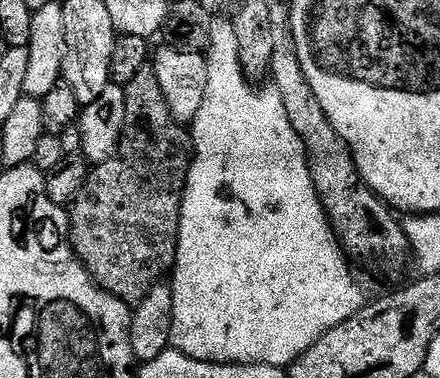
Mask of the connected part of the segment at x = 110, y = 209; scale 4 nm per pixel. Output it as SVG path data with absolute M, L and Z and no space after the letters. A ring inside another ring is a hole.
M146 66L141 72L132 78L129 84L124 85L125 101L127 102L127 114L125 115L125 130L121 134L121 141L111 158L96 165L90 171L87 182L83 182L83 190L73 200L69 213L68 239L73 245L73 250L81 259L83 267L93 275L93 281L103 290L107 290L113 296L125 301L130 306L135 306L147 293L162 279L161 276L172 269L177 260L177 243L179 242L179 226L181 225L181 199L185 193L185 183L189 173L189 162L193 158L193 142L186 125L181 124L171 114L171 106L167 106L167 98L163 98L163 89L159 86L159 78L155 78L152 67Z

